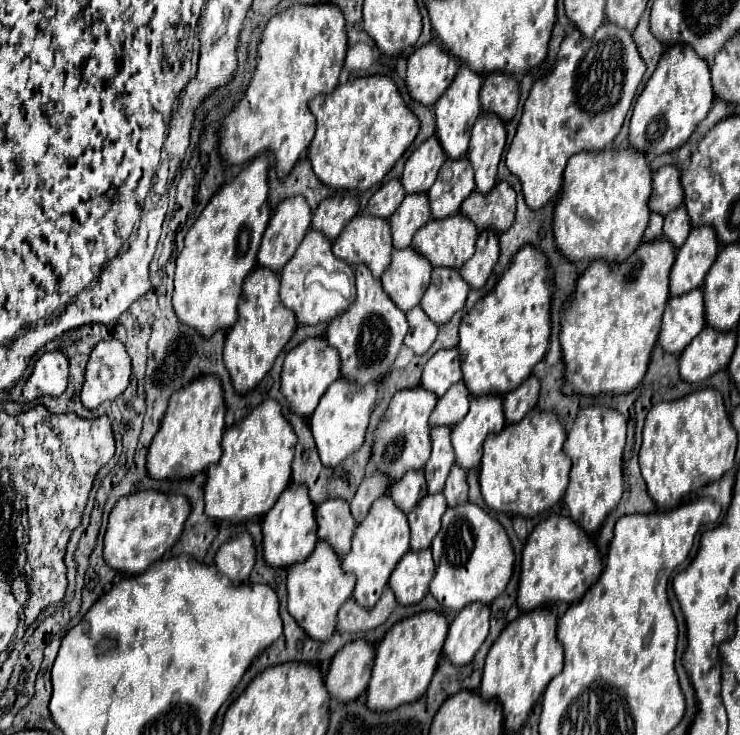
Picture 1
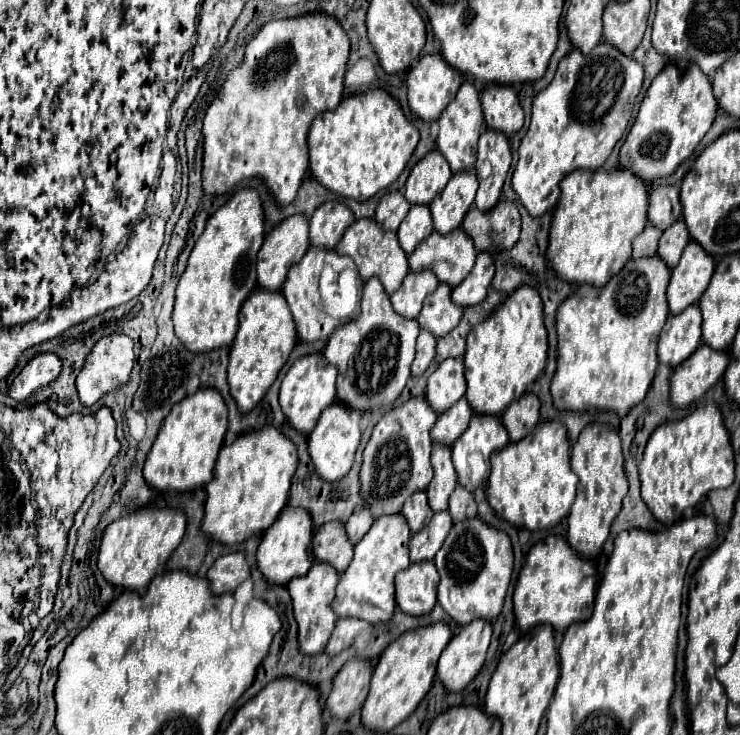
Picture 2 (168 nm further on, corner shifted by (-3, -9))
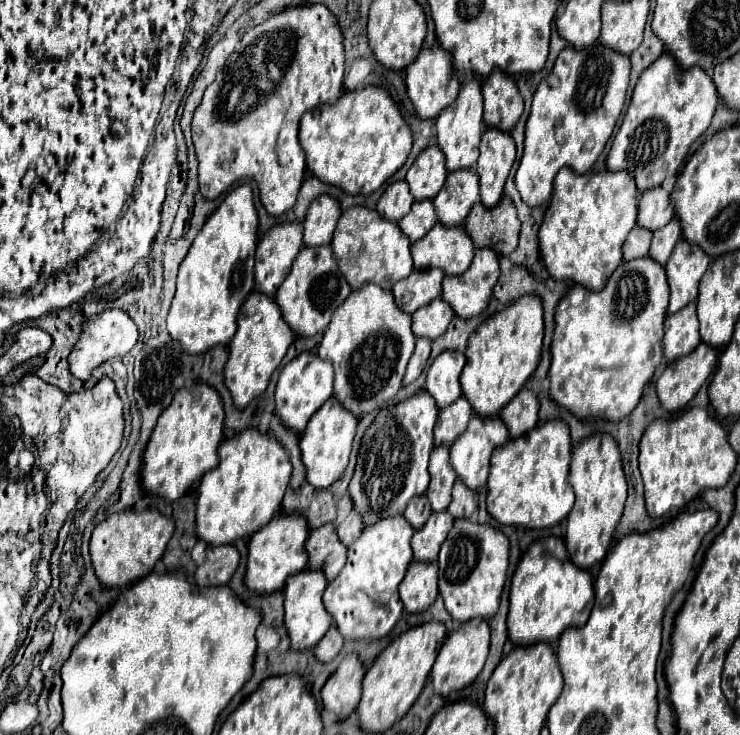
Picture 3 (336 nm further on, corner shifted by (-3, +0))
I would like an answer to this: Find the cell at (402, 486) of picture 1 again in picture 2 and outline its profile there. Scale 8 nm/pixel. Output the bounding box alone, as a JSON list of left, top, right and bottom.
[401,491,433,533]

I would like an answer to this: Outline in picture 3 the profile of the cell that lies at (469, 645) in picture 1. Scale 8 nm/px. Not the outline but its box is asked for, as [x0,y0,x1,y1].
[431,620,489,696]

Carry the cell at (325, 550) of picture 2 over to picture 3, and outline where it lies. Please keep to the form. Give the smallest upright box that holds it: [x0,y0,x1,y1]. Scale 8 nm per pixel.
[305,524,347,582]

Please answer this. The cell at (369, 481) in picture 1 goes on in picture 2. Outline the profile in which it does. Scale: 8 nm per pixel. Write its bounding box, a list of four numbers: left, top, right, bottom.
[345,509,373,543]

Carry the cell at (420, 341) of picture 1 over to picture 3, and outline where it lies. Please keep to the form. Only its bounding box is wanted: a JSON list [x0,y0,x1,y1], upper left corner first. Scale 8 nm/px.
[403,338,431,386]

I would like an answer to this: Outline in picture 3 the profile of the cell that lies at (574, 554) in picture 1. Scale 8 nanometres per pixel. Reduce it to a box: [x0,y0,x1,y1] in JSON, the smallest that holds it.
[507,538,593,646]

